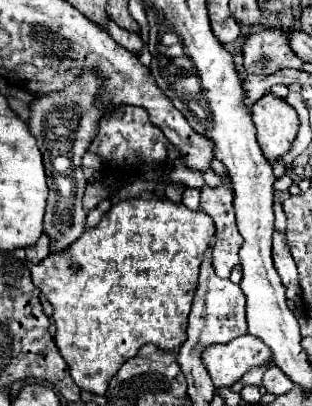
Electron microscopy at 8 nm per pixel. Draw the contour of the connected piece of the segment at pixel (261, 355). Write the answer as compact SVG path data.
M252 334L234 338L228 344L208 346L202 358L204 358L204 364L216 388L232 386L248 370L272 364L270 348L262 344L260 338L254 338Z

